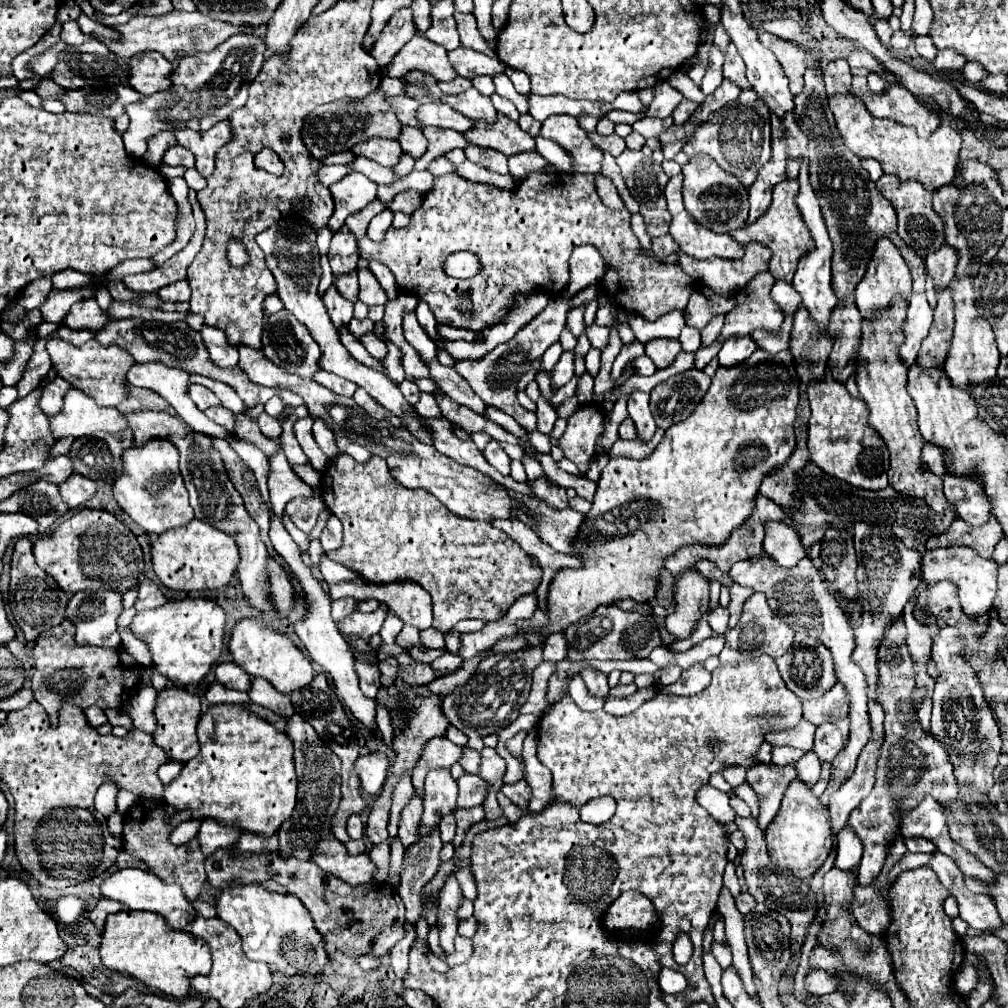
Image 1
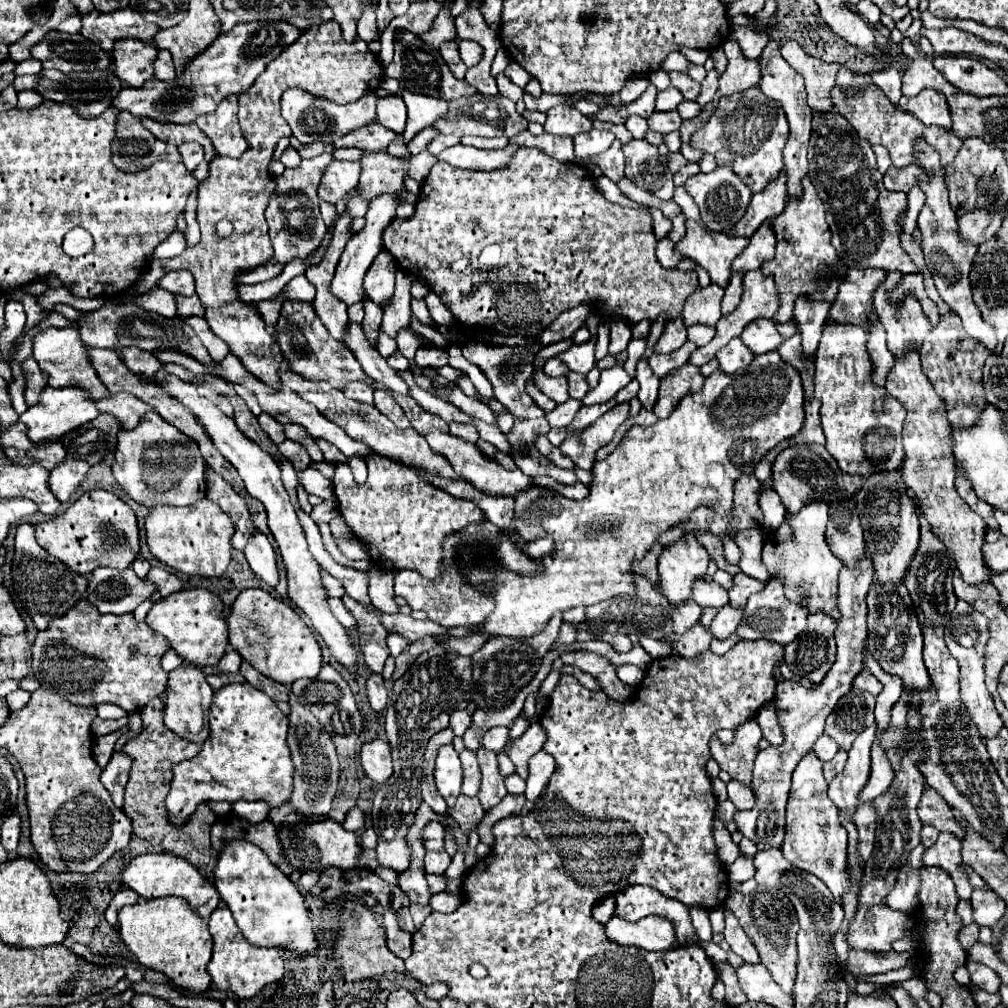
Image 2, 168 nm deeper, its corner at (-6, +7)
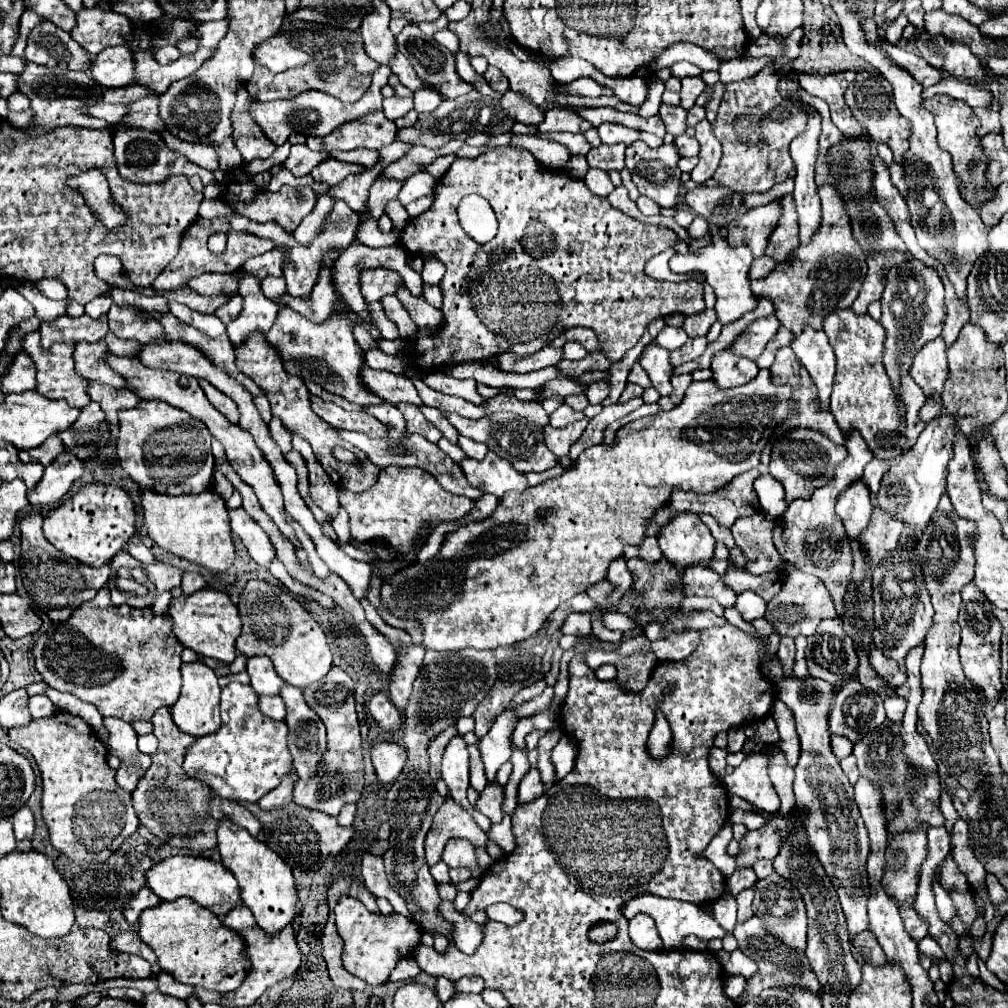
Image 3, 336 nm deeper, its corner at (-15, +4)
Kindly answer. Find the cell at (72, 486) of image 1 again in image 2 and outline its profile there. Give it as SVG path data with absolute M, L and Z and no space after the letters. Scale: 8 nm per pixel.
M65 457L61 465L55 465L55 469L49 471L49 489L57 497L57 501L67 503L69 495L79 487L87 471L89 463L73 457Z

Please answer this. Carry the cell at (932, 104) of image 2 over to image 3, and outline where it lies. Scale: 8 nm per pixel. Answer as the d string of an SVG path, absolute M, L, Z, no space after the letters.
M938 96L932 100L932 114L936 118L936 128L938 128L938 144L952 154L954 160L954 172L958 176L958 188L960 194L972 208L980 208L980 204L988 202L994 192L984 192L984 196L976 196L976 188L984 184L984 168L986 168L986 156L980 152L980 140L976 136L976 116L972 114L972 108L966 102L954 100L950 96Z

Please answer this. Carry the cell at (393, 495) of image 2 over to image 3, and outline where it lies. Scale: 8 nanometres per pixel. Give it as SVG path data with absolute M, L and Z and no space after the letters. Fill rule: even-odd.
M400 466L382 468L378 482L368 492L354 494L350 490L340 490L338 498L350 516L352 538L356 538L358 542L384 542L396 554L406 554L410 550L422 548L440 522L460 520L474 508L474 502L470 498L442 490L428 472L420 468ZM424 524L428 524L428 532L420 534L420 528L424 528Z

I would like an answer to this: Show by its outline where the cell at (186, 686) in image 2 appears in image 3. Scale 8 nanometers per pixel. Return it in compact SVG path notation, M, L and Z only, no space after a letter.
M200 660L192 664L182 664L182 692L176 704L170 706L172 720L176 722L176 726L184 730L186 734L192 734L194 738L214 734L216 728L220 728L218 704L220 704L220 686L218 686L218 676L214 674L214 670Z

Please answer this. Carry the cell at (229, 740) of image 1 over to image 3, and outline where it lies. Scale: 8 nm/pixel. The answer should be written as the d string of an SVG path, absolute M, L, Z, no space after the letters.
M232 682L222 688L220 700L222 726L212 736L202 736L188 748L184 772L202 782L216 796L226 800L258 802L292 772L292 756L286 744L288 726L284 720L272 720L258 708L258 696L250 686Z

